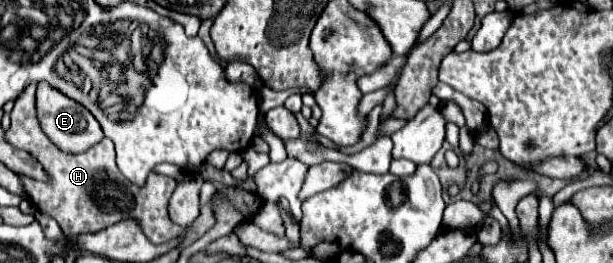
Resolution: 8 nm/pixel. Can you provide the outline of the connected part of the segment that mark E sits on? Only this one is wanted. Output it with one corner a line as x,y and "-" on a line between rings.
41,82
37,86
37,116
39,116
41,128
47,134
47,138
53,144
57,144
63,152
71,152
71,154
85,152
103,140
103,130
99,122
95,120
95,116
85,106
81,106
75,100
69,100
65,94
49,86
47,82

